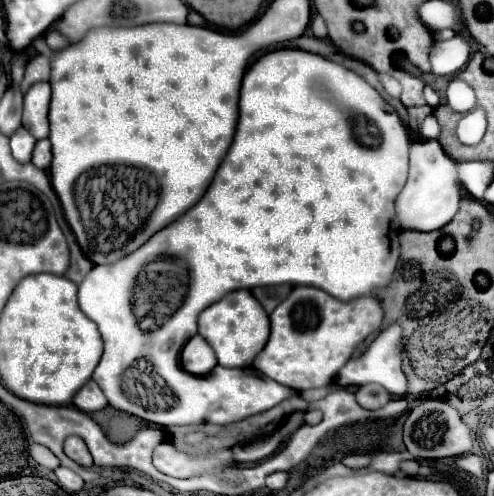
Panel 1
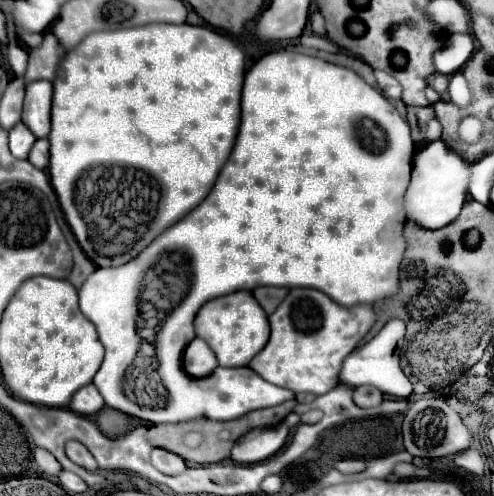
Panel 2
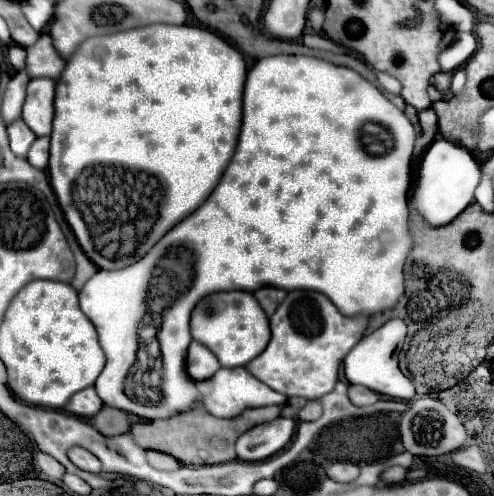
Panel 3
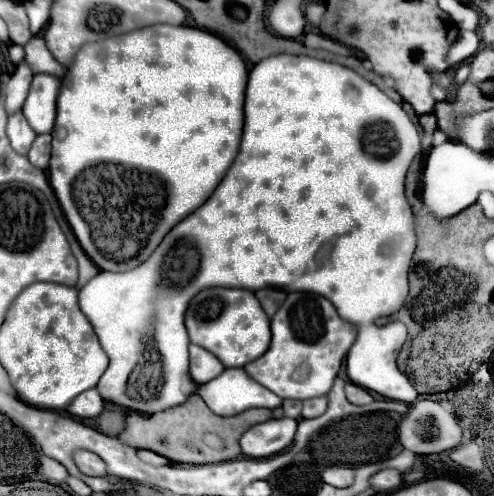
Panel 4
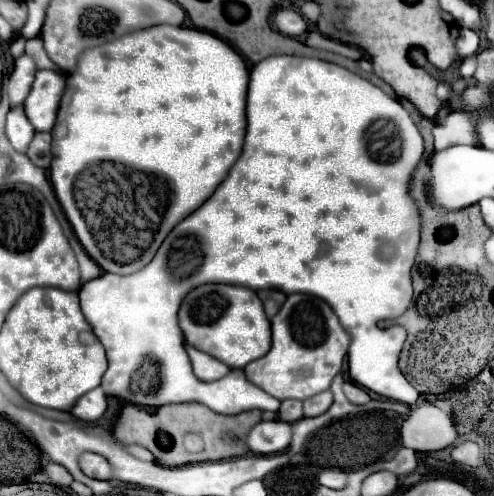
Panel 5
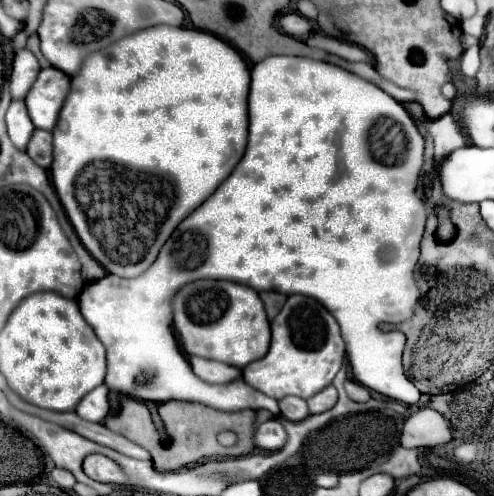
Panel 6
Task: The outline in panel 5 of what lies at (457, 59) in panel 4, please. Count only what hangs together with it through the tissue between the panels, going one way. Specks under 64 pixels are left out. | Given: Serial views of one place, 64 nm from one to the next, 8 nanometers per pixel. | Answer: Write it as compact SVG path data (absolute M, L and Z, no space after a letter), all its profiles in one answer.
M460 30L460 38L456 40L456 48L458 48L460 58L476 52L478 50L478 34L472 30Z

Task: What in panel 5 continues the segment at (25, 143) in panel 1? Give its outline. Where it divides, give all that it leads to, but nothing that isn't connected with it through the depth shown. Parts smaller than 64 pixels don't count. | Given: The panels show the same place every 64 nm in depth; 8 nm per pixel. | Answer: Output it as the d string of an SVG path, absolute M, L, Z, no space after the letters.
M14 106L8 112L8 120L6 120L6 136L12 142L12 146L18 152L26 152L28 144L32 140L32 136L36 134L36 130L32 128L30 120L26 118L24 106Z

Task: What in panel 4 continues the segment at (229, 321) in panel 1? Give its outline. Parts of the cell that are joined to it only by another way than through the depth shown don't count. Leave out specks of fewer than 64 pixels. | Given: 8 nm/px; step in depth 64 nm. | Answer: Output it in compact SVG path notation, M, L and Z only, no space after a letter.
M206 288L198 292L186 310L186 330L192 344L212 352L226 368L240 368L260 358L270 344L270 320L254 292L244 288Z

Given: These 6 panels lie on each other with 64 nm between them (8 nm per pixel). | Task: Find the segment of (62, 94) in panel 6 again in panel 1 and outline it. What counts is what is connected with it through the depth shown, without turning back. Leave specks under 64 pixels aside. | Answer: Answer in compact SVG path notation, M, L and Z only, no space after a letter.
M36 82L24 94L22 126L28 128L28 132L32 132L36 140L42 140L48 136L48 104L50 104L48 82Z

